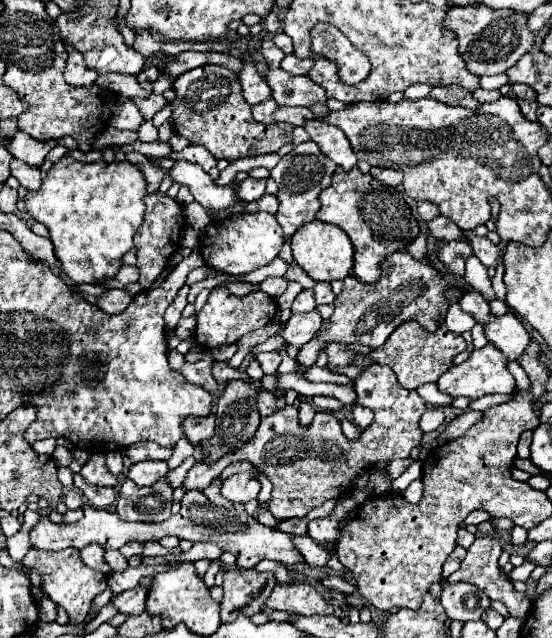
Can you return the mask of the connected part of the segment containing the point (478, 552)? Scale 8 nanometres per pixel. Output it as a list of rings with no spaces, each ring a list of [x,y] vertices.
[[[482,534],[476,536],[476,540],[472,542],[472,546],[468,548],[468,554],[466,554],[466,558],[464,558],[464,562],[462,562],[462,568],[456,570],[456,572],[450,576],[450,580],[452,580],[452,582],[468,580],[468,582],[476,584],[490,600],[500,600],[500,602],[508,608],[508,614],[510,614],[512,618],[526,620],[526,618],[528,618],[528,612],[530,612],[530,608],[532,608],[532,602],[530,602],[530,598],[528,598],[524,592],[522,592],[522,594],[514,592],[512,582],[500,578],[500,568],[498,568],[498,558],[500,558],[500,554],[502,554],[502,546],[500,546],[498,538],[494,538],[494,536],[482,536]]]

